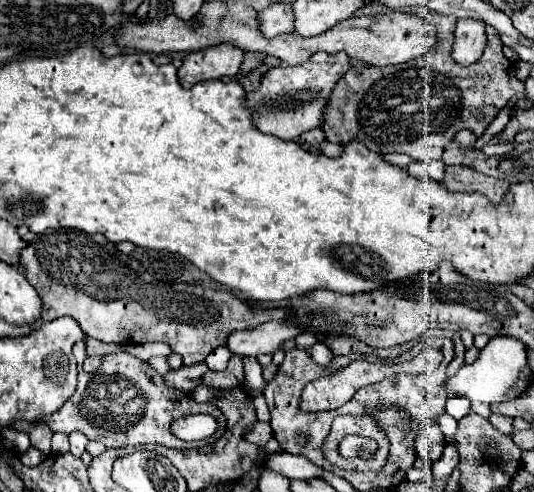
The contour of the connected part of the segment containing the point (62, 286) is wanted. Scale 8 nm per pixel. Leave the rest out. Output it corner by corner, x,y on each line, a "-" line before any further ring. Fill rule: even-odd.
48,229
42,235
38,235
34,241
30,241
20,251
20,263
18,267
24,271
28,283
38,291
42,299
42,319
54,321
62,315
70,315
76,319
82,327
82,331
88,337
94,337
104,343
150,343
150,341
162,341
168,343
174,353
182,357
184,365
204,363
208,353
216,349
218,345
226,345
226,337
234,331
242,329
256,329
258,325
278,319
286,319
284,309
252,309
252,321
250,321
250,307
240,297
222,291
222,289
208,289
200,285
188,285
180,283
178,287
172,285
172,297
162,295
158,291
156,279
142,269
142,265
132,259
130,255
124,255
116,249
114,243
110,243
104,235
88,235
76,229
-
44,277
56,277
50,281
50,285
44,285

